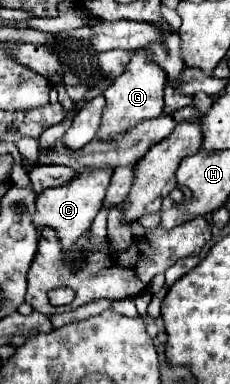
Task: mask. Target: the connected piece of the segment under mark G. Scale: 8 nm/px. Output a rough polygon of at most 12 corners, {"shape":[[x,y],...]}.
{"shape":[[136,50],[106,88],[96,134],[114,142],[164,110],[164,70]]}

